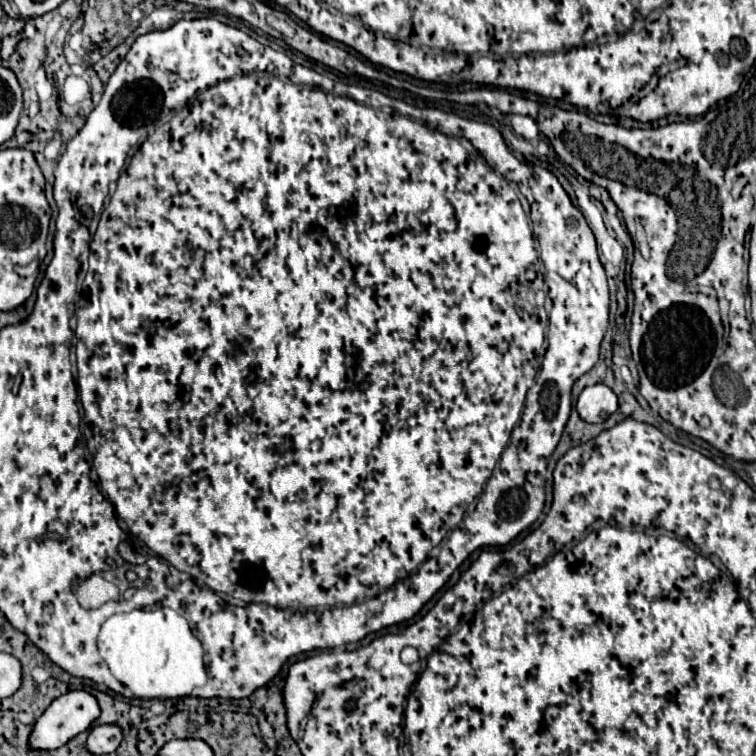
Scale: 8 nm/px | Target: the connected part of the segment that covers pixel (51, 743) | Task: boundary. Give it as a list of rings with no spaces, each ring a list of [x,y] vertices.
[[[72,690],[66,692],[64,696],[56,698],[48,710],[36,720],[30,736],[28,736],[28,746],[32,750],[56,750],[62,748],[68,740],[72,740],[74,736],[78,736],[80,732],[84,732],[86,728],[90,728],[90,724],[98,718],[100,708],[98,702],[92,694],[84,692],[84,690]]]

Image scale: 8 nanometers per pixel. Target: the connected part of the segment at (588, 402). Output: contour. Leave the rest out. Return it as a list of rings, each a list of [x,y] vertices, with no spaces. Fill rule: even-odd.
[[[606,384],[586,386],[576,404],[580,418],[586,422],[604,422],[616,408],[618,398]]]

